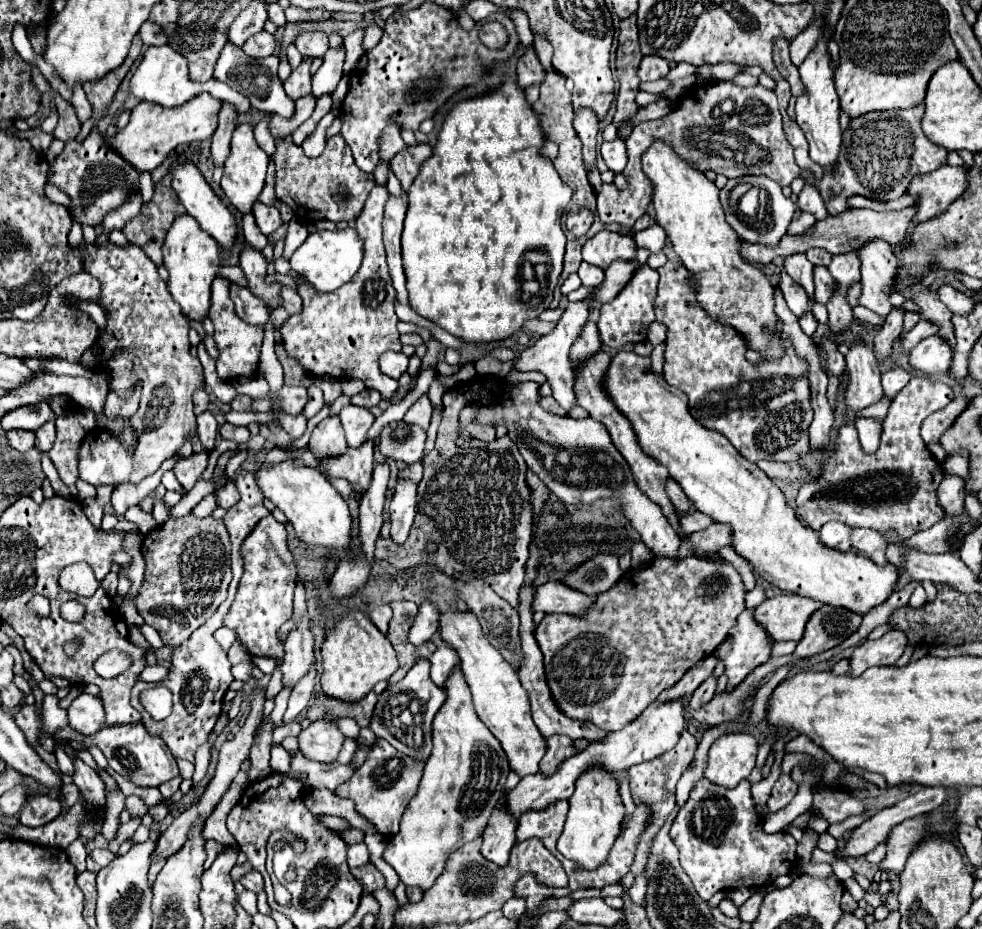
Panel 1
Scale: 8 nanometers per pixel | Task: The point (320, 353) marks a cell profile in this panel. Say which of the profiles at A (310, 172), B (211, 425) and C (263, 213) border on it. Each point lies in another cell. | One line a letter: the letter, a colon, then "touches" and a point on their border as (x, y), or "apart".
A: touches (363, 204)
B: apart
C: apart

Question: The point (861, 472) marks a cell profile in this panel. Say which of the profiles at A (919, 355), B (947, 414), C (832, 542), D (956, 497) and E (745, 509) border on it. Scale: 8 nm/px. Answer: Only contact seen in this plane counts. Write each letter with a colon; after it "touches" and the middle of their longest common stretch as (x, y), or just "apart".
A: touches (926, 376)
B: touches (930, 415)
C: touches (837, 521)
D: touches (936, 496)
E: touches (804, 522)

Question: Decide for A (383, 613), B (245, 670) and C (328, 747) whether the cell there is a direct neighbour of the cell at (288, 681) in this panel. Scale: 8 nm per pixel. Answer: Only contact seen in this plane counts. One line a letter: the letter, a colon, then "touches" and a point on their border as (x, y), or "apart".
A: apart
B: apart
C: apart

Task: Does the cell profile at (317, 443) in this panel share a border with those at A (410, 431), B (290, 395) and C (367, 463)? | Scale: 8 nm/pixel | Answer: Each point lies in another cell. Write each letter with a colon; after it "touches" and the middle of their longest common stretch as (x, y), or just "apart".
A: apart
B: apart
C: touches (333, 457)

